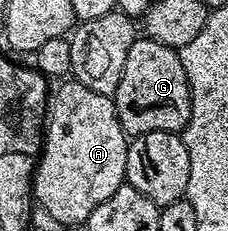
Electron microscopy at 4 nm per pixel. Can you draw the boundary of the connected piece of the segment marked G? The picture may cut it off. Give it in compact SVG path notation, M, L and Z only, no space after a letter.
M147 37L136 38L134 45L130 45L130 53L126 53L126 65L122 65L122 77L118 81L114 98L120 124L129 137L159 131L183 132L192 116L192 90L188 84L186 69L182 69L179 50Z

